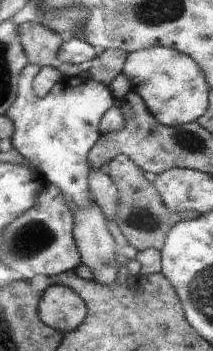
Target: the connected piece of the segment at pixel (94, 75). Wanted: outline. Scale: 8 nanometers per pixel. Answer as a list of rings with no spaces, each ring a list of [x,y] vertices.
[[[117,48],[98,50],[98,54],[92,59],[92,66],[88,69],[89,78],[109,88],[111,80],[122,73],[127,55],[129,52]]]

